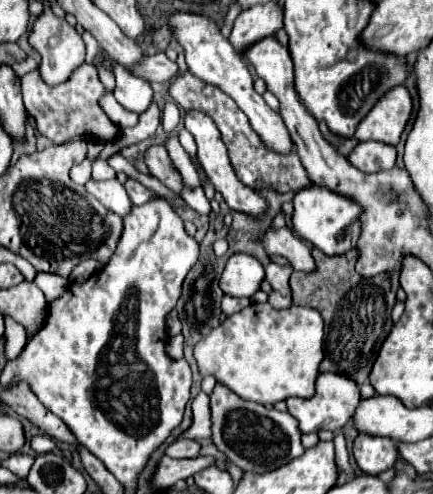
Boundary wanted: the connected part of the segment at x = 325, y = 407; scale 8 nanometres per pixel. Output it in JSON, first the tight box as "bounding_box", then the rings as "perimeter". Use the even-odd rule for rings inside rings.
{"bounding_box":[287,373,361,433],"perimeter":[[[321,373],[317,377],[317,393],[309,399],[289,397],[287,407],[289,407],[289,413],[297,417],[301,433],[311,433],[311,431],[317,433],[321,429],[329,429],[335,433],[335,431],[341,431],[341,427],[351,419],[359,401],[361,401],[359,385],[355,385],[355,381],[343,375],[335,375],[335,373]]]}

